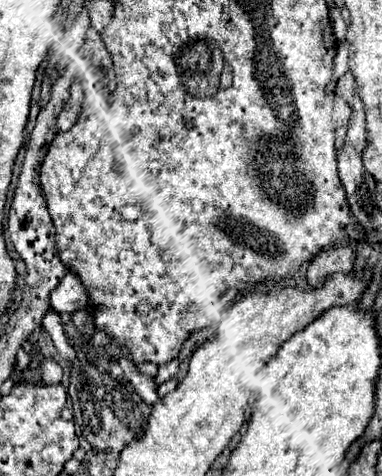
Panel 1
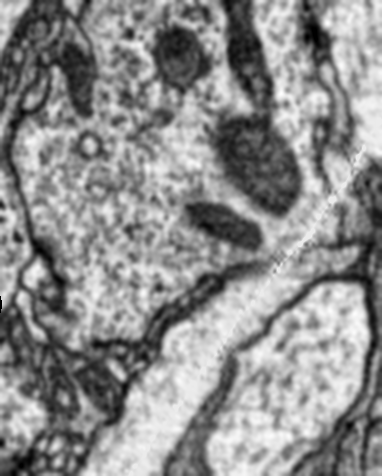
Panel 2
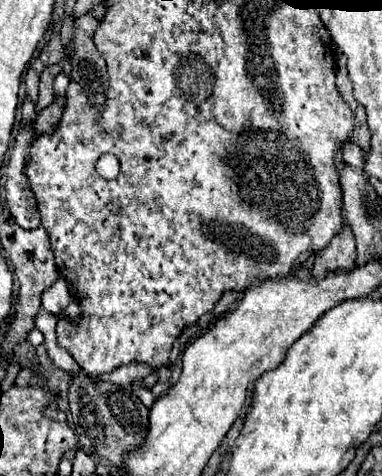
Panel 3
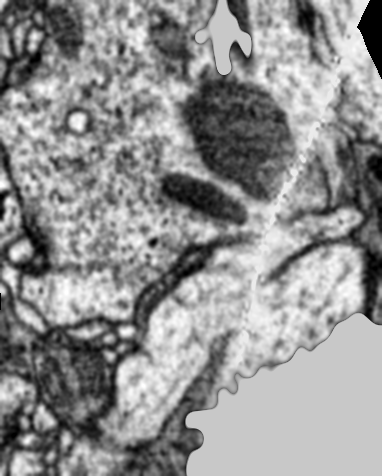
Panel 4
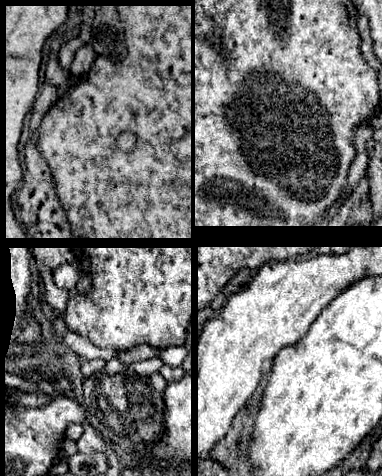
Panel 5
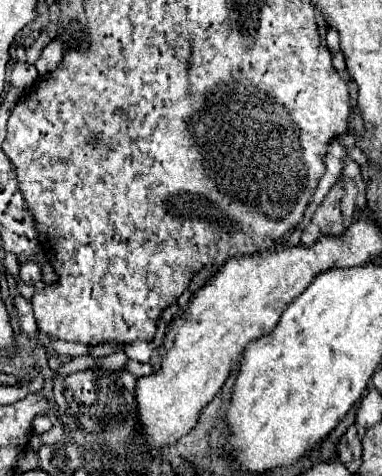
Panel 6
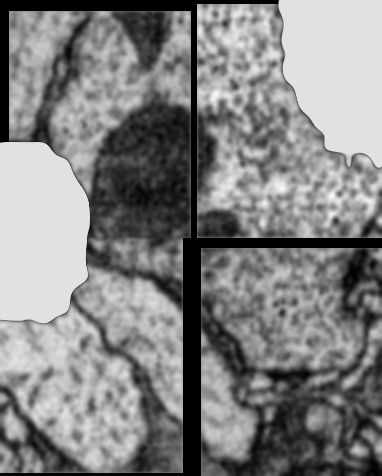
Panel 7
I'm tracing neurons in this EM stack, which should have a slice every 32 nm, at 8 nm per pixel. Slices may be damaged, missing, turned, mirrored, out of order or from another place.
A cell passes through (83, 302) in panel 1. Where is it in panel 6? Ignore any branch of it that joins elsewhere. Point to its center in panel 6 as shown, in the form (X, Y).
(29, 273)

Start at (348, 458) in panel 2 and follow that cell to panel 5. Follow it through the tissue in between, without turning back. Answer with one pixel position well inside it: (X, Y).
(381, 460)

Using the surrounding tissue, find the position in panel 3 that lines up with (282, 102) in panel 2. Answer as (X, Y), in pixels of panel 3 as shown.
(299, 118)

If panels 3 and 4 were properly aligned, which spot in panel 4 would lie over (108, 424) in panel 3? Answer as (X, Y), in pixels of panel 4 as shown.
(71, 379)

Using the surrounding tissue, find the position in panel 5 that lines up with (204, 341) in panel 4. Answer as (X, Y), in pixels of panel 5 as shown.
(253, 363)

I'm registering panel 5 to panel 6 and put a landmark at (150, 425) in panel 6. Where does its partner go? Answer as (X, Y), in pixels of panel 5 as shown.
(182, 431)

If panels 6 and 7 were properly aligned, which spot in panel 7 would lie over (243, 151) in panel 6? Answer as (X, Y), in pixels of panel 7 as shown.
(154, 181)

